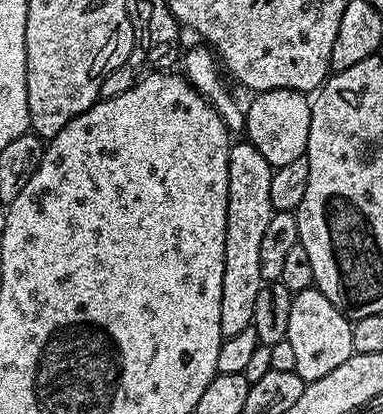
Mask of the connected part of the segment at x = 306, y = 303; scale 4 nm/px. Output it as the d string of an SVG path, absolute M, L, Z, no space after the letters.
M318 288L303 290L292 297L289 308L289 332L285 340L293 348L297 359L294 370L305 383L321 380L321 376L329 376L333 368L345 364L345 360L349 360L355 353L351 322Z

